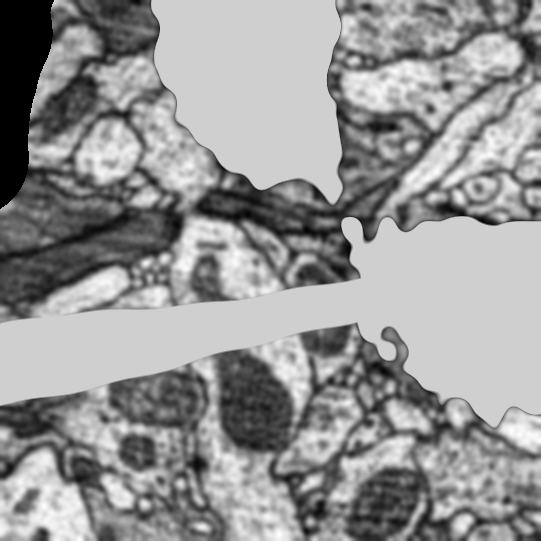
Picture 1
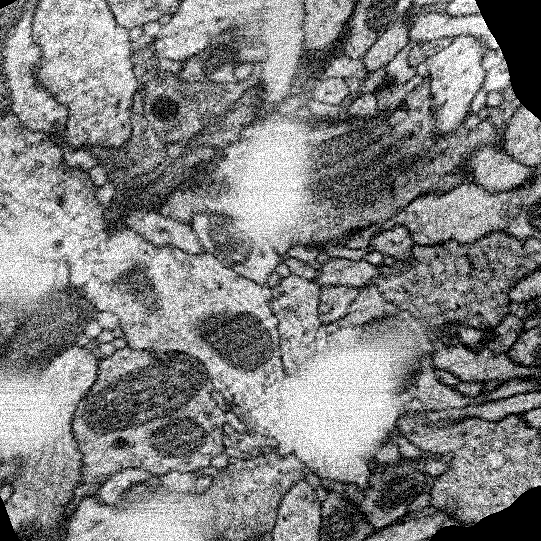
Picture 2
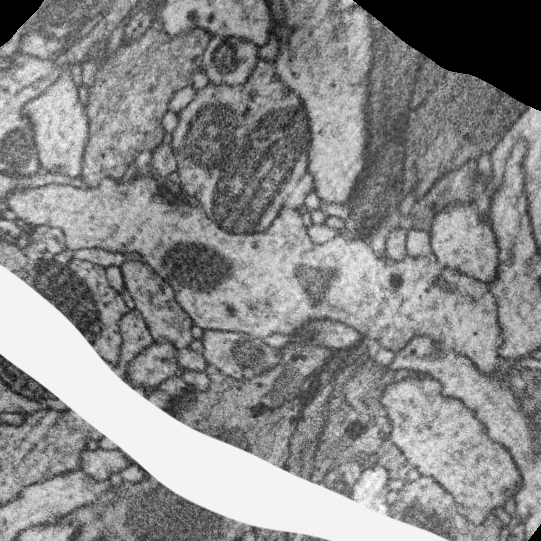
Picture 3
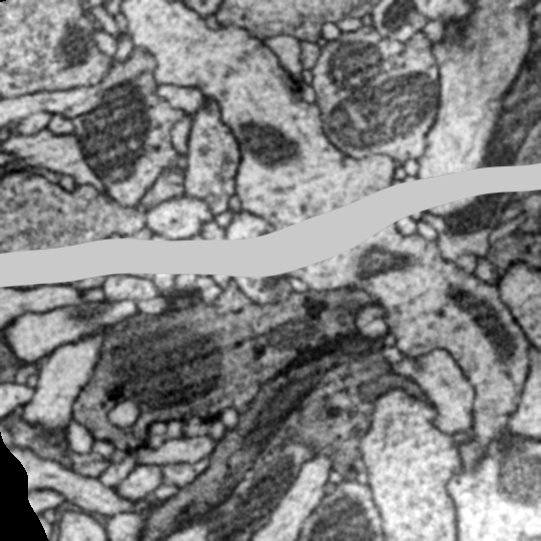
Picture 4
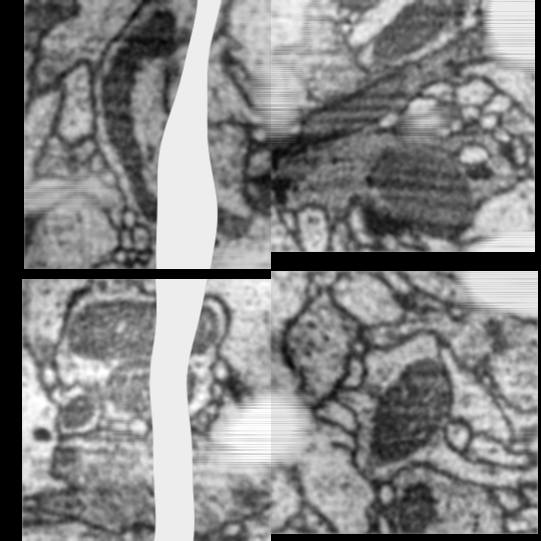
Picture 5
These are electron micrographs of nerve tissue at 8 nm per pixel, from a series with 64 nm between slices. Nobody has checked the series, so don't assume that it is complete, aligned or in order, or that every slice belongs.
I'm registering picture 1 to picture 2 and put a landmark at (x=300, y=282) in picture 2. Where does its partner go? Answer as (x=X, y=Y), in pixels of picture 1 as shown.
(x=354, y=400)

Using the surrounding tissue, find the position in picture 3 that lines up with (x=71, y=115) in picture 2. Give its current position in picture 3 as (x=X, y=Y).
(x=434, y=390)

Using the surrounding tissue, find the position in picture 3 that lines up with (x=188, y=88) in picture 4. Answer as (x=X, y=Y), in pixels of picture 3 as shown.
(x=101, y=247)

